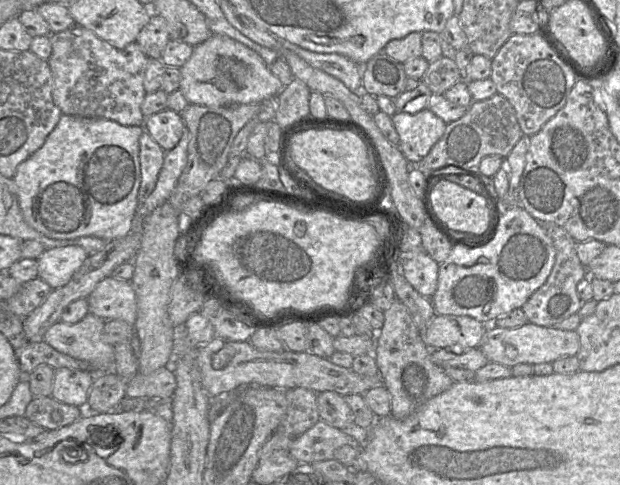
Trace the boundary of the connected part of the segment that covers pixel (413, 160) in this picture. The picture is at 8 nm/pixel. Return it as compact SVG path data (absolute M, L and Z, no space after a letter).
M428 108L417 113L395 113L391 120L399 135L399 149L411 165L420 165L447 125Z

